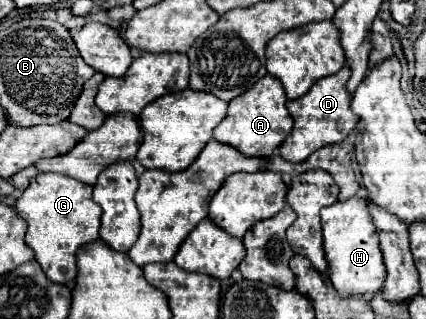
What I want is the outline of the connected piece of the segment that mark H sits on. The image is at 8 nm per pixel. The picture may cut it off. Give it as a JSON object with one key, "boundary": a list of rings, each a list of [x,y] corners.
{"boundary":[[[350,197],[346,201],[336,201],[334,205],[322,209],[322,231],[324,231],[324,251],[328,259],[328,271],[334,287],[340,295],[362,295],[376,293],[386,279],[386,269],[382,261],[382,251],[378,245],[378,233],[368,211],[368,201],[364,197]]]}

